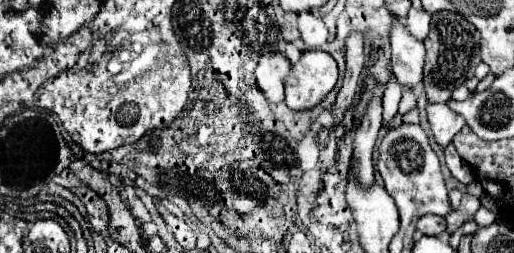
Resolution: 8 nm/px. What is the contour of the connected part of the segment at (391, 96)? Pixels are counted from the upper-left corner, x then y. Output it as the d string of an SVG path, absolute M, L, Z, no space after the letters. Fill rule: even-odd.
M392 78L384 90L384 98L382 98L382 128L388 128L392 118L398 112L398 102L402 96L402 88L396 84L396 78Z

